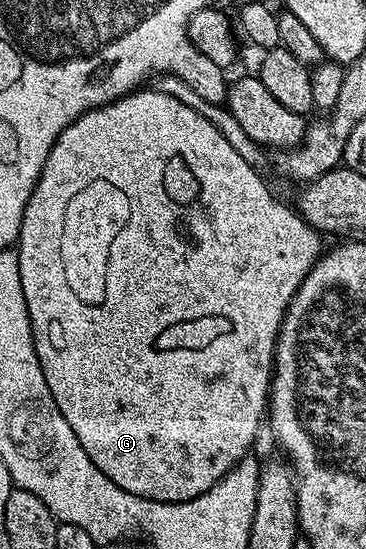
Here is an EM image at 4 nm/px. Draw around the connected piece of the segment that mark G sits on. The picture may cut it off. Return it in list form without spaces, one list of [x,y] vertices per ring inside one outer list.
[[[140,88],[132,90],[130,94],[126,94],[124,98],[119,98],[116,102],[110,102],[97,107],[96,110],[85,112],[76,122],[69,124],[69,128],[65,128],[61,132],[61,136],[57,136],[57,140],[45,160],[41,176],[29,196],[29,204],[25,204],[25,216],[21,220],[21,232],[17,243],[21,292],[25,296],[25,304],[29,308],[35,351],[37,360],[41,364],[41,372],[45,372],[45,384],[49,384],[49,392],[53,396],[57,408],[61,408],[61,416],[65,416],[65,420],[69,420],[69,428],[73,428],[77,440],[81,440],[81,448],[85,448],[89,460],[93,460],[93,464],[97,464],[97,468],[101,468],[101,472],[105,472],[105,476],[109,476],[109,480],[113,480],[113,484],[125,488],[125,492],[133,492],[133,496],[145,496],[149,500],[158,502],[184,502],[209,492],[209,488],[213,488],[213,484],[220,482],[242,458],[246,458],[252,453],[251,445],[254,444],[255,437],[259,434],[259,425],[262,422],[264,425],[265,411],[268,409],[271,393],[271,375],[275,365],[275,341],[279,338],[279,329],[283,323],[283,317],[287,315],[287,309],[293,296],[298,292],[299,285],[303,283],[307,273],[315,267],[315,262],[324,249],[322,242],[324,239],[321,237],[320,231],[311,229],[308,222],[304,222],[303,217],[292,207],[290,210],[285,203],[278,202],[271,195],[270,188],[263,183],[262,177],[264,175],[260,171],[254,170],[249,164],[245,164],[244,160],[241,160],[236,149],[225,140],[224,136],[221,136],[221,132],[209,120],[205,120],[205,117],[198,115],[188,105],[181,104],[181,101],[175,100],[173,96],[166,95],[165,92],[159,92],[154,88]]]

